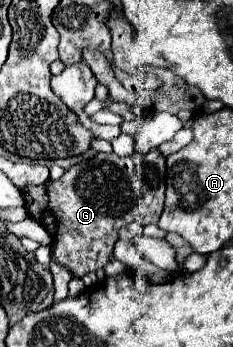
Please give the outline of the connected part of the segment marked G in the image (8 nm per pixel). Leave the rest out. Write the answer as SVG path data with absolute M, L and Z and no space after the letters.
M153 148L149 154L139 156L133 152L131 156L117 156L115 152L105 154L97 152L93 158L77 162L59 180L47 180L39 186L27 184L21 188L21 194L25 198L27 214L41 222L41 226L51 236L51 254L53 260L61 266L65 266L73 278L83 278L89 272L97 272L107 266L107 262L113 258L113 246L117 242L117 232L129 222L139 222L141 226L147 226L151 222L157 222L161 210L163 210L163 198L165 198L165 156Z

